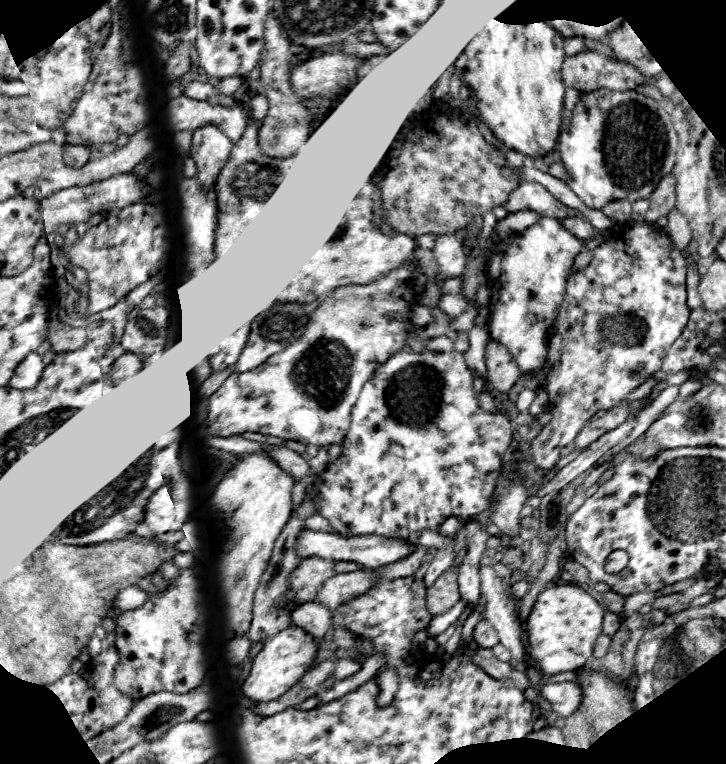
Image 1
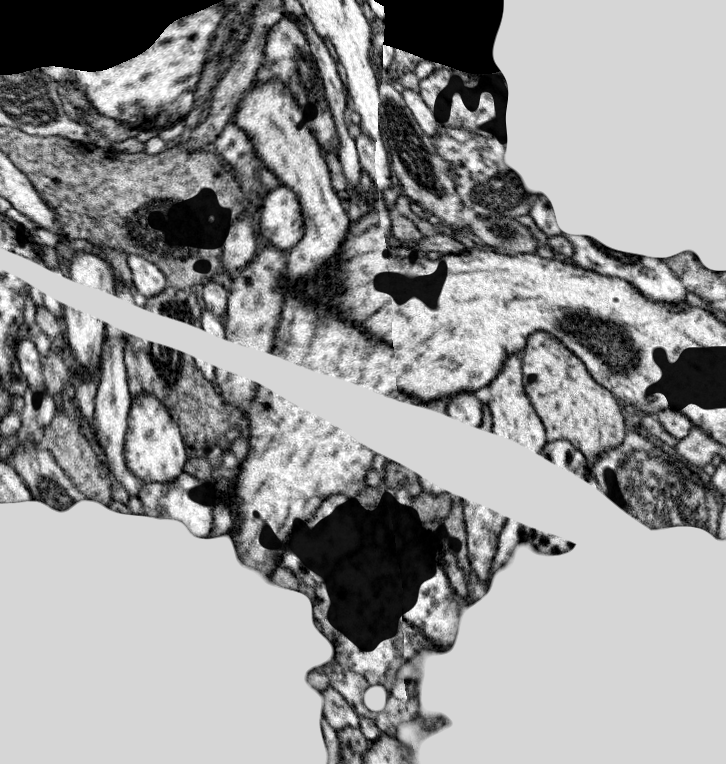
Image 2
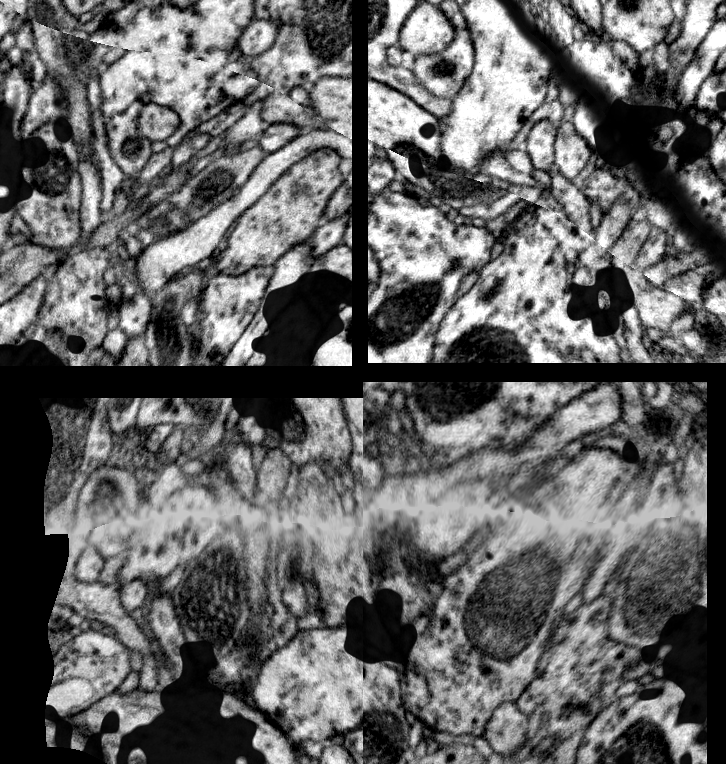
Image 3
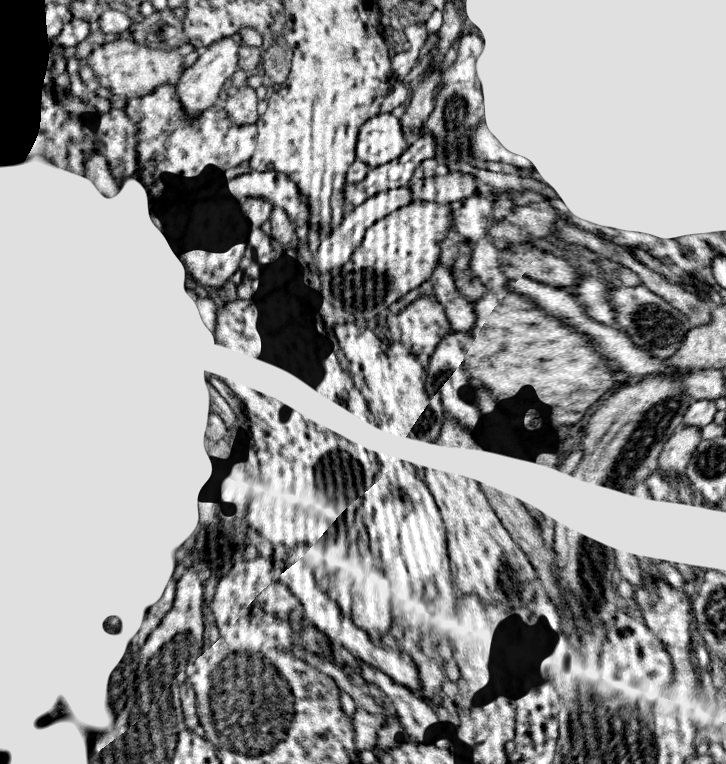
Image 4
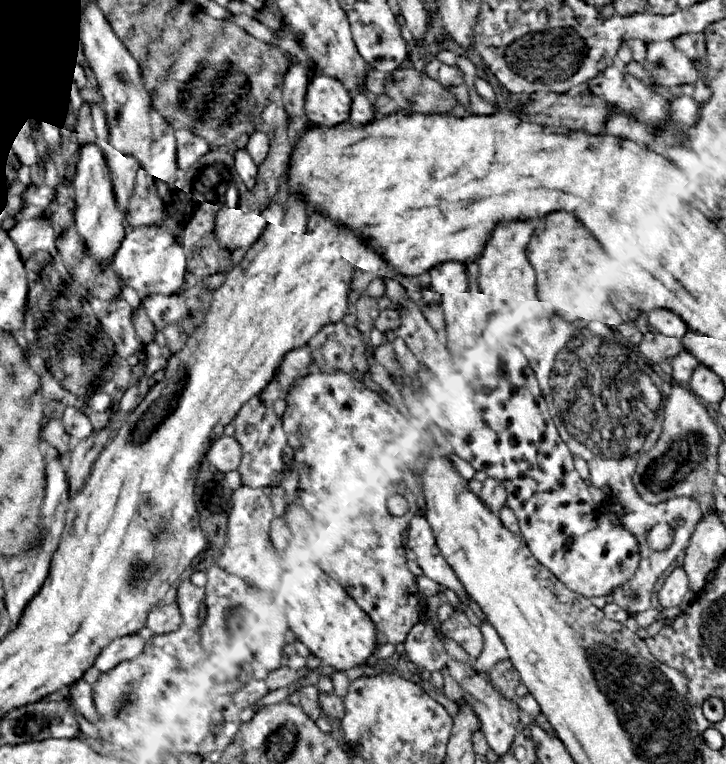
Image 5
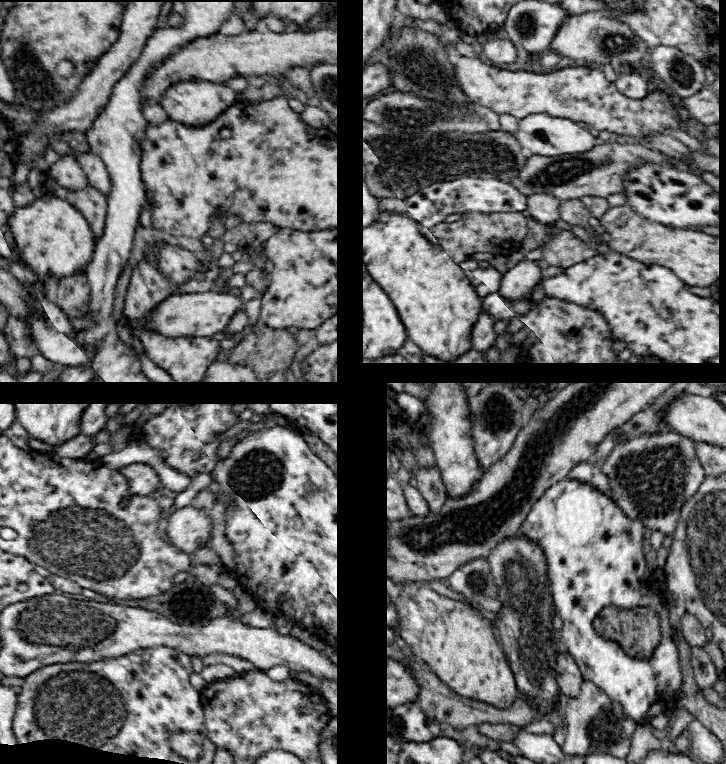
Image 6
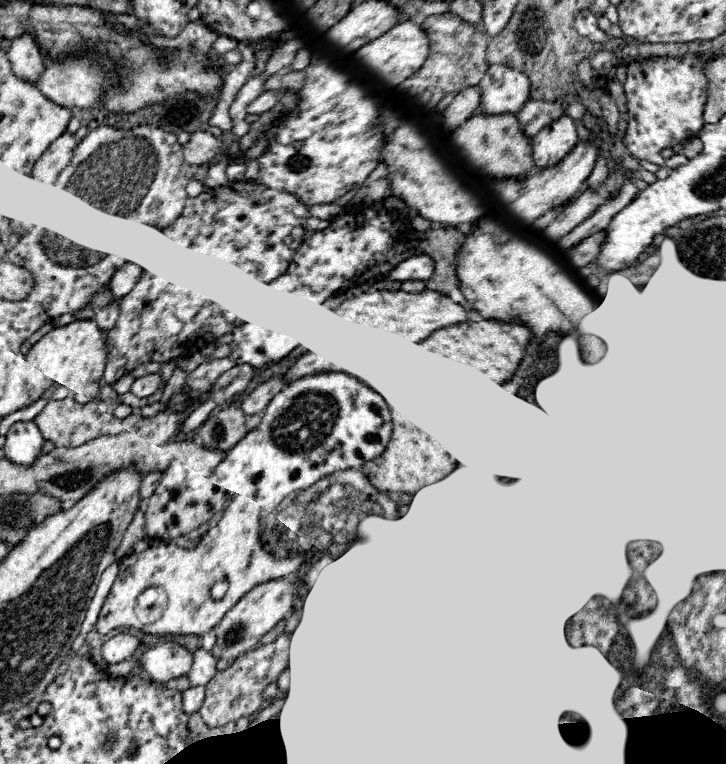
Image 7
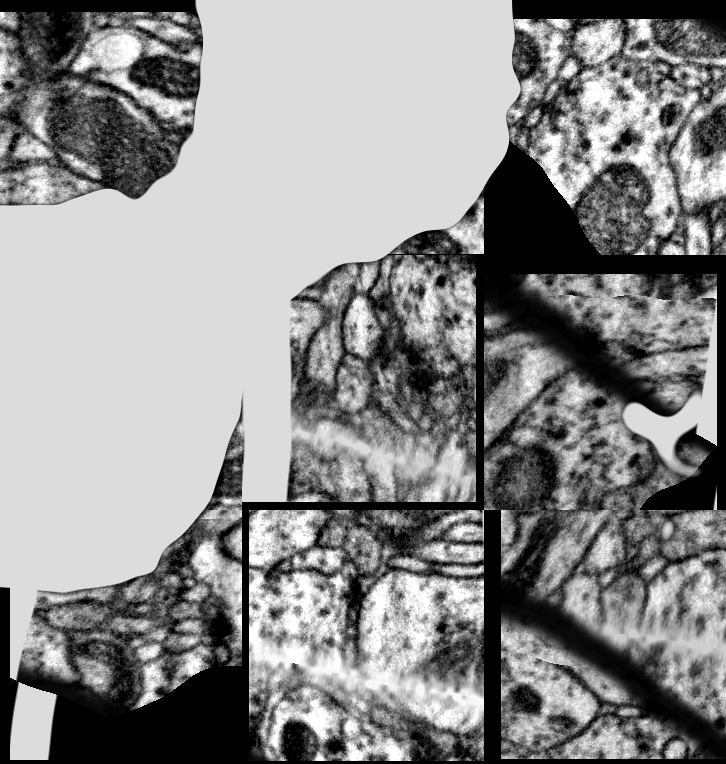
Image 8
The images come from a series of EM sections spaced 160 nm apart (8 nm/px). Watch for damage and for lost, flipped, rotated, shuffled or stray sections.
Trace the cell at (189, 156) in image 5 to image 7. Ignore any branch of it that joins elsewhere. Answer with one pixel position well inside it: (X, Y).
(495, 14)

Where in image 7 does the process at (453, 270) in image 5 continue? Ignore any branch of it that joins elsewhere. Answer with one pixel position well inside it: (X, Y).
(420, 267)

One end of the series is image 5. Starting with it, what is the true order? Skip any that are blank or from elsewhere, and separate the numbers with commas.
5, 2, 7, 8, 6, 4, 3, 1

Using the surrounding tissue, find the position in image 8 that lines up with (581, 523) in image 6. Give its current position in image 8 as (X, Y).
(125, 57)

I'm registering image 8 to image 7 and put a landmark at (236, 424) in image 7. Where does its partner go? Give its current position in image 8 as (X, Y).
(619, 535)

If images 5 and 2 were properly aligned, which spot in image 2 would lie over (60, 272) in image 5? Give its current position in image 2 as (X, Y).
(56, 487)

